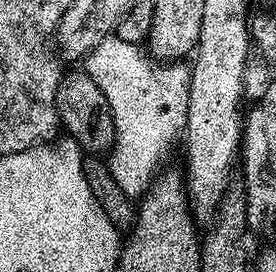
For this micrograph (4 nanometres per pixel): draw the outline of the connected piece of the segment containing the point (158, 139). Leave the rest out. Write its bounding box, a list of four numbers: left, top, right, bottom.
[82,36,192,200]

